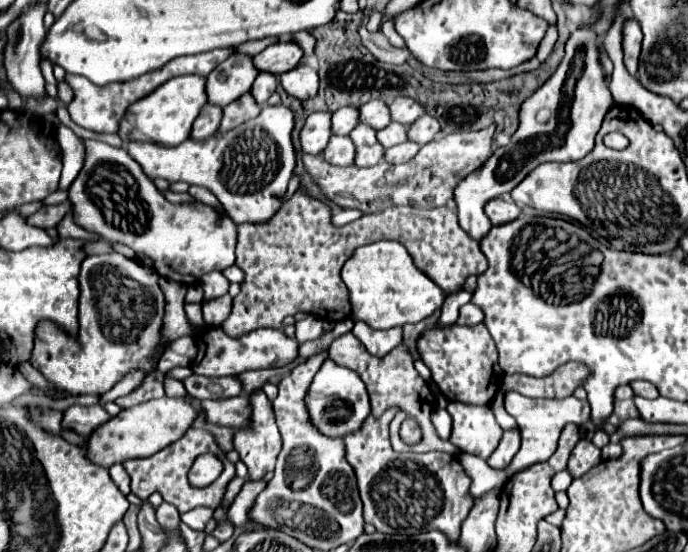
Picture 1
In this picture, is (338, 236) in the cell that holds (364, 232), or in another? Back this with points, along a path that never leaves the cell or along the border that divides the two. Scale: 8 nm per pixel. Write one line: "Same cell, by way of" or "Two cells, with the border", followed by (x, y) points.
Same cell, by way of (355, 231)

